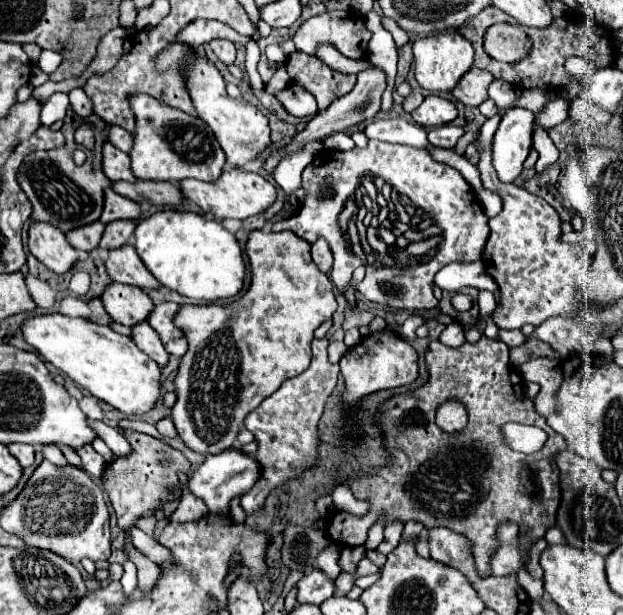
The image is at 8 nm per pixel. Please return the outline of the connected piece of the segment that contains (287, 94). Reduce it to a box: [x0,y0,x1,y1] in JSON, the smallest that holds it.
[275,81,317,117]

